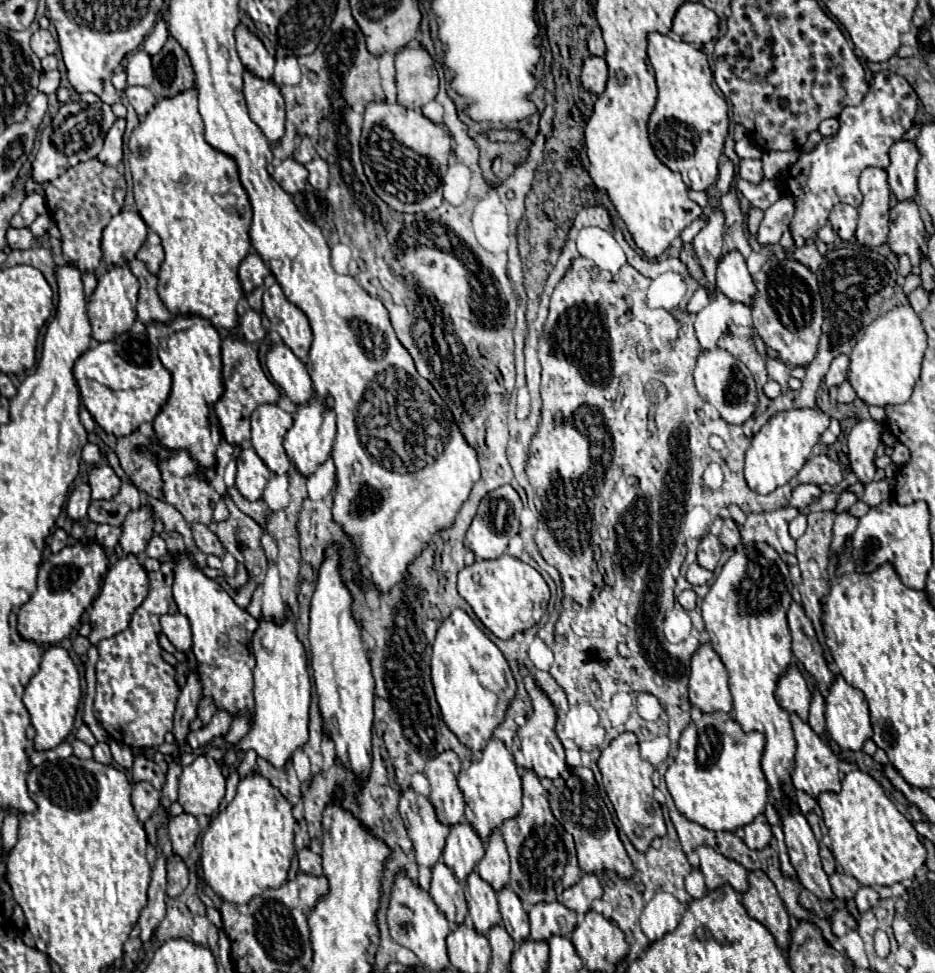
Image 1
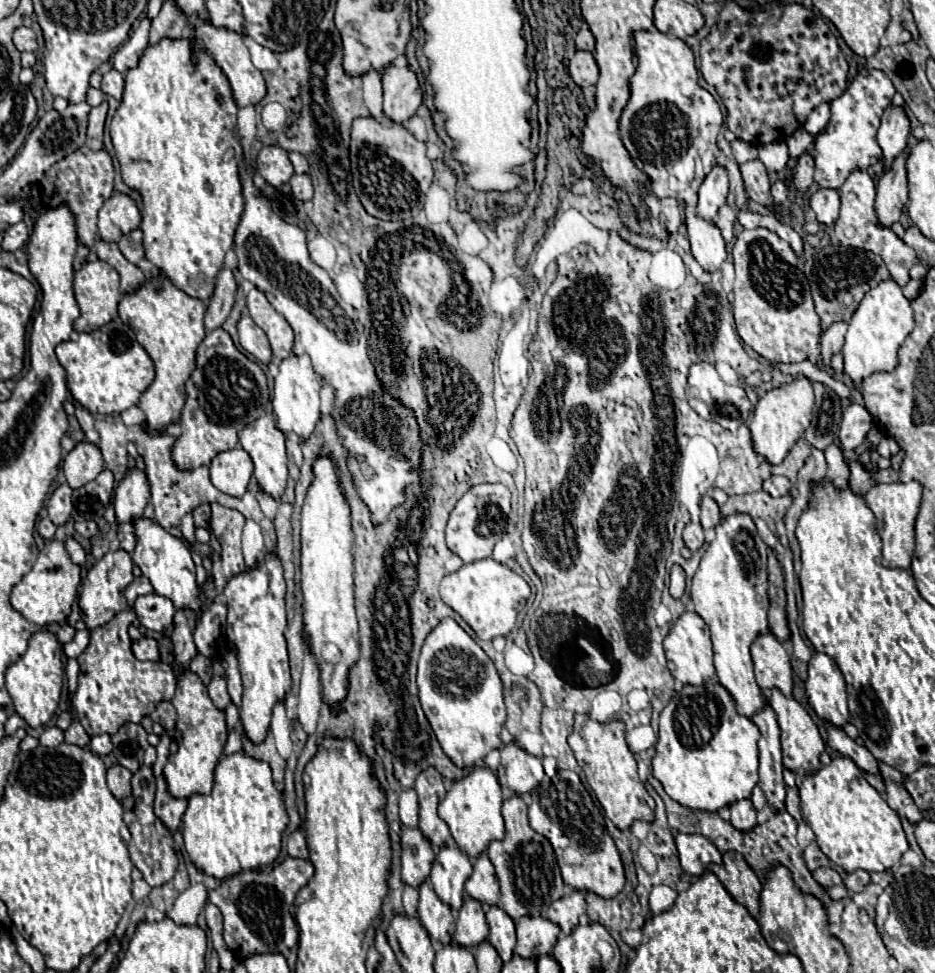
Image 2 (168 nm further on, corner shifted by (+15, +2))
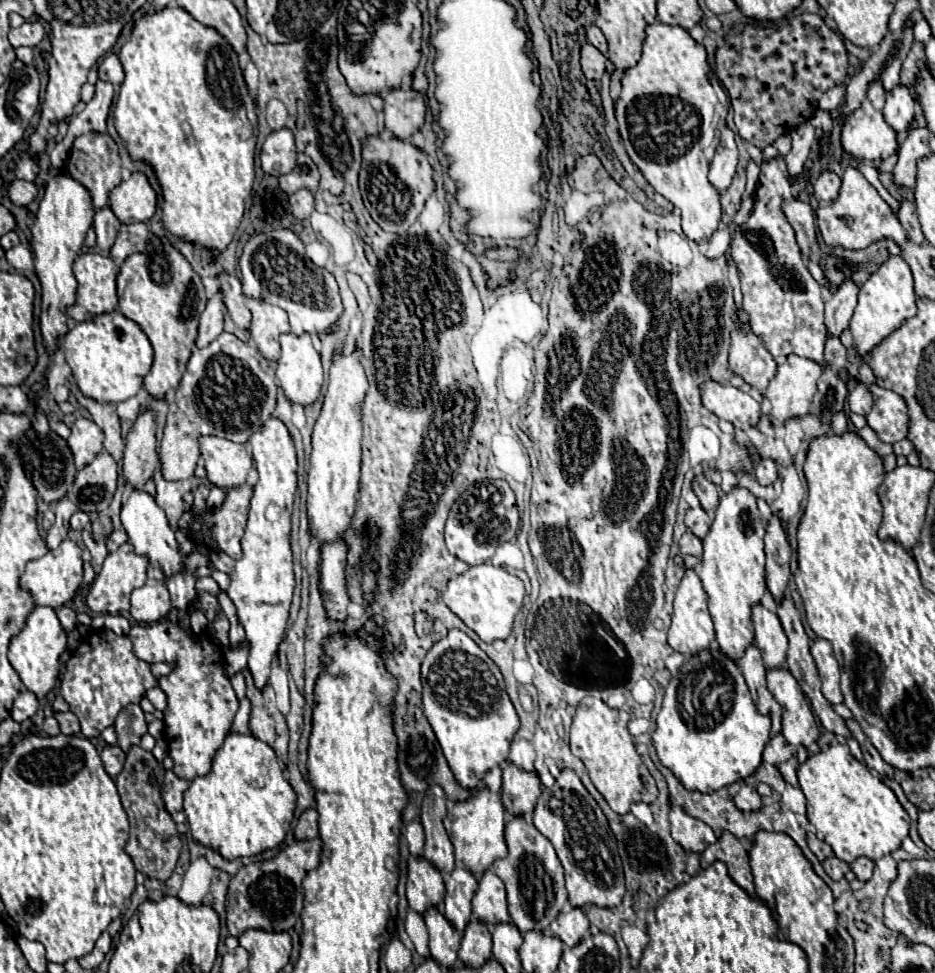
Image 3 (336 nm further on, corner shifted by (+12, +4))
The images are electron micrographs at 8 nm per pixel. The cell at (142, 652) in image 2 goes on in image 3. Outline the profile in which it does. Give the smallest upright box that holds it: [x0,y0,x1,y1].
[128,621,238,781]

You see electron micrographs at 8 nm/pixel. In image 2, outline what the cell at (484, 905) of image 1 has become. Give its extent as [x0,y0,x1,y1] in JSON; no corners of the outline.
[455,897,489,947]

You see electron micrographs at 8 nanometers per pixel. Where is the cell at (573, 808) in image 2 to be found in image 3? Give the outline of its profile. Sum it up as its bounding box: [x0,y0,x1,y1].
[534,769,626,907]

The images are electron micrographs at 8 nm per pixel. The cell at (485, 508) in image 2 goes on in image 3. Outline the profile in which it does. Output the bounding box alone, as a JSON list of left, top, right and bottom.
[446,479,518,565]

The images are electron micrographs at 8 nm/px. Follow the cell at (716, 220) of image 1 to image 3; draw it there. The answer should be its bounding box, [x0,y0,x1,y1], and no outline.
[708,129,738,193]

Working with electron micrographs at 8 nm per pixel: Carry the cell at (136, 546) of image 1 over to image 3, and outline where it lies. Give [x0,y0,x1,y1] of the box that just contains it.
[122,411,158,489]

